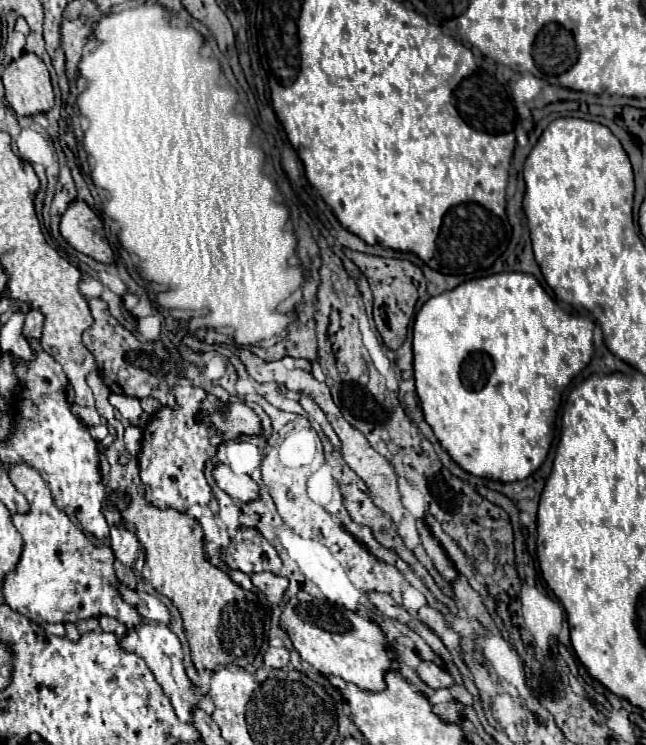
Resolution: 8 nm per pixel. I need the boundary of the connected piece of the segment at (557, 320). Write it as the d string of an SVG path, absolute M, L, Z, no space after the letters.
M500 272L500 274L486 276L486 278L474 278L474 280L458 284L454 290L446 290L438 296L432 296L414 317L413 374L424 418L432 426L436 438L440 440L442 448L452 456L452 460L474 476L492 478L500 482L516 482L516 480L524 480L530 474L534 474L548 456L553 439L554 420L561 404L562 393L570 384L570 380L588 366L594 354L592 330L594 330L594 320L590 318L590 314L574 312L570 308L564 310L564 306L556 302L532 274L524 274L524 272Z

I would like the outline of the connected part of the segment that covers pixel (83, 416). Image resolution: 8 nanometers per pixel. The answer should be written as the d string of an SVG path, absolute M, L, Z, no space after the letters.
M70 404L70 410L72 414L76 414L84 424L88 426L98 426L102 420L100 420L100 414L96 412L96 408L84 408L84 406L76 406L76 404Z

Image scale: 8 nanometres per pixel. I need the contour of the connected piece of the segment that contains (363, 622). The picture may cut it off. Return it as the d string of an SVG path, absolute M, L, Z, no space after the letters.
M298 592L298 596L288 600L280 624L292 638L292 644L302 660L324 676L340 676L342 680L372 692L386 688L384 674L392 670L392 658L386 636L376 622L328 600L318 600L306 592Z

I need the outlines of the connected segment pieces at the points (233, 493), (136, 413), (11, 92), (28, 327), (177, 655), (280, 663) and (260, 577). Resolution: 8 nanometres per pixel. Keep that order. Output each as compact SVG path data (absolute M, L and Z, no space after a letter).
M224 464L214 468L214 478L216 478L216 484L238 504L254 502L260 496L260 486L250 476L246 474L238 476Z
M110 394L110 404L122 414L122 418L128 418L134 426L138 426L138 418L142 414L142 408L140 408L140 400L138 398L132 398L132 396L124 396L124 394Z
M26 52L6 66L2 80L6 100L18 116L34 116L38 112L48 112L54 106L48 68L36 54Z
M30 308L26 314L26 322L22 328L22 336L26 340L30 338L40 338L42 336L42 326L44 326L44 314L36 308Z
M144 622L144 624L140 624L140 626L128 630L128 634L122 636L118 642L120 642L122 650L134 652L134 654L138 654L140 658L146 660L146 664L148 664L148 668L152 670L156 682L164 688L164 694L168 694L168 698L170 698L170 702L172 702L172 706L174 706L178 718L180 718L182 722L190 722L190 720L192 720L192 710L194 710L194 706L198 704L198 698L204 698L204 694L198 696L198 694L194 692L194 684L192 684L188 678L184 678L184 676L186 676L186 672L184 672L184 662L182 662L184 650L182 650L182 644L180 644L178 636L176 636L168 626L164 626L164 624Z
M285 647L268 648L266 656L264 656L264 666L272 668L286 668L290 662L290 652Z
M260 572L260 574L252 574L252 582L254 586L258 586L266 598L272 602L272 604L280 604L282 602L282 596L288 588L288 578L286 576L278 576L278 574L272 574L272 572Z

